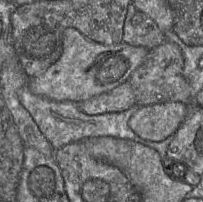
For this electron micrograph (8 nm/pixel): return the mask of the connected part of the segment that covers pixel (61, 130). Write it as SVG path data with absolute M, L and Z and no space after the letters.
M27 84L19 90L19 101L32 116L42 134L47 138L55 150L58 150L66 144L72 142L81 142L86 138L111 136L120 139L132 140L155 149L160 154L162 163L164 163L164 159L168 158L167 149L174 137L173 135L170 135L161 142L154 142L140 138L129 127L128 122L131 116L141 107L138 104L135 104L122 112L88 115L81 110L80 106L76 102L59 102L33 94Z

